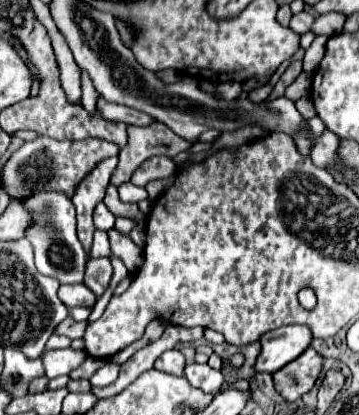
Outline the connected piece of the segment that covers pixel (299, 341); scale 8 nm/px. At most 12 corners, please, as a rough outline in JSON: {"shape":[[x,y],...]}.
{"shape":[[307,326],[261,334],[255,372],[275,372],[313,340]]}

